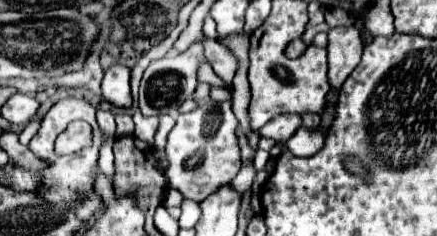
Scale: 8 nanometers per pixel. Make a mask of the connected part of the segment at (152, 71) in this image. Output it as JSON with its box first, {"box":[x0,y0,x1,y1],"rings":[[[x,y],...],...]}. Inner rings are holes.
{"box":[139,45,205,117],"rings":[[[193,45],[183,53],[169,53],[163,59],[153,61],[141,79],[141,89],[139,89],[139,109],[145,117],[151,115],[163,115],[173,109],[179,109],[185,99],[189,99],[197,87],[197,69],[205,61],[203,47]]]}

